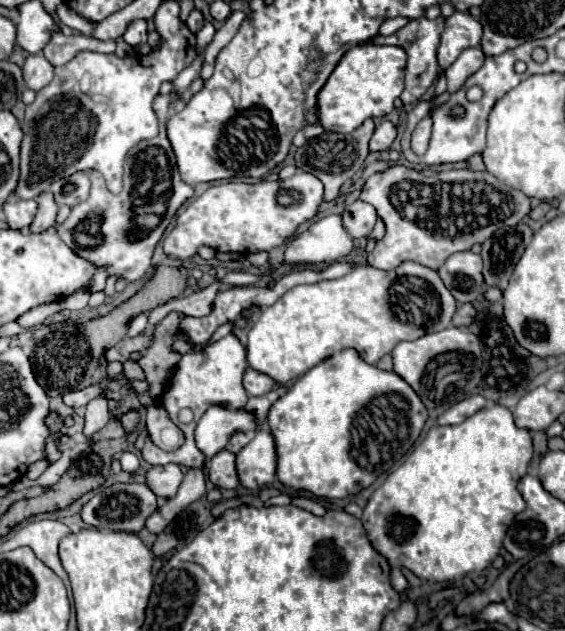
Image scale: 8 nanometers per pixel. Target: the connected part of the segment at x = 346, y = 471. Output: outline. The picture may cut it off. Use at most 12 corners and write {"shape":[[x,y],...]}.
{"shape":[[342,350],[272,404],[276,476],[368,488],[426,418],[398,374]]}

